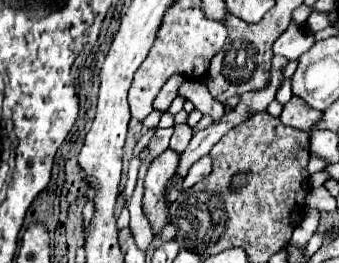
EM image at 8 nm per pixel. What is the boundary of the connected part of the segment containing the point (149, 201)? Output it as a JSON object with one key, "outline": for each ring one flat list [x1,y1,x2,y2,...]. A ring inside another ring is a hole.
{"outline":[[165,150,157,156,145,176,145,196,143,196,143,214,151,224,153,236,157,236,169,222,169,202,167,202,167,186,177,172,179,154,173,150]]}

